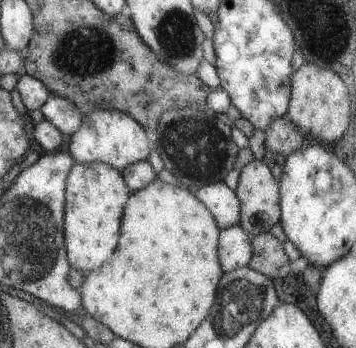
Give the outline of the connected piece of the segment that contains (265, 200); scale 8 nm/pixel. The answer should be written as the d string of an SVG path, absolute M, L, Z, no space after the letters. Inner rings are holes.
M252 159L239 169L238 183L234 190L240 201L239 225L249 236L271 230L280 220L280 193L277 181L262 161Z

